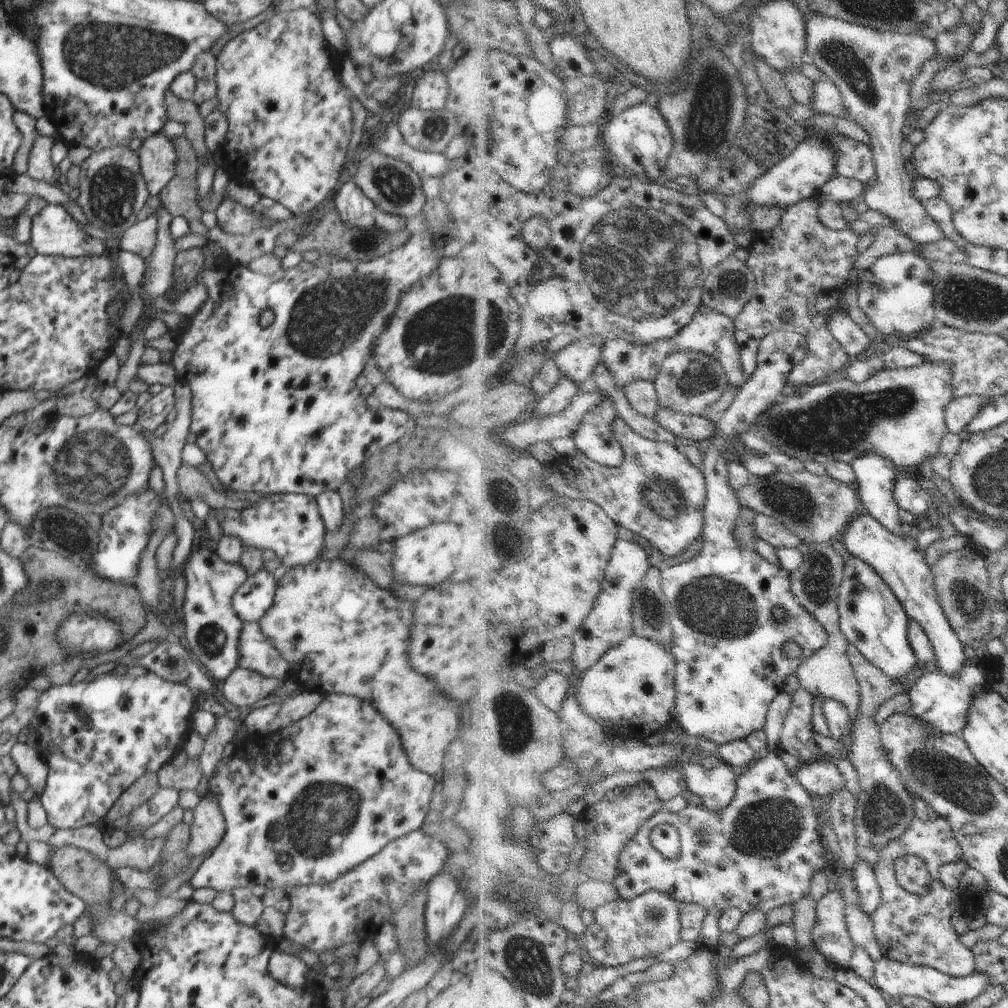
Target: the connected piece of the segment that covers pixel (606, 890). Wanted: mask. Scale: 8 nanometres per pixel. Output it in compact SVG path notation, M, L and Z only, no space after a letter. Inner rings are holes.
M580 879L575 901L580 912L590 910L595 913L600 907L606 906L620 897L614 883Z

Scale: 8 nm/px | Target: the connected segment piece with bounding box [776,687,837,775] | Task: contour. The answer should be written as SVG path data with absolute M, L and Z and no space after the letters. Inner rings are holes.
M804 687L795 694L791 715L786 721L780 746L778 750L776 750L776 752L787 761L793 775L796 775L797 771L807 763L810 763L812 760L816 761L817 757L823 757L824 759L830 758L830 760L836 764L837 758L828 754L828 752L819 745L819 742L815 740L817 726L813 720L815 718L816 697L815 694L812 694L812 692Z

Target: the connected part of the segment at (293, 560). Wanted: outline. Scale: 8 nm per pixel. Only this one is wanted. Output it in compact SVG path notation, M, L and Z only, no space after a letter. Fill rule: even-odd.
M289 492L280 494L264 494L259 503L251 503L252 506L241 510L243 515L238 518L221 518L221 532L224 535L235 536L242 541L243 546L253 546L261 550L273 551L275 556L282 559L282 564L288 565L287 570L304 566L312 562L322 554L324 547L323 538L327 528L325 527L322 515L318 510L315 497L302 493Z

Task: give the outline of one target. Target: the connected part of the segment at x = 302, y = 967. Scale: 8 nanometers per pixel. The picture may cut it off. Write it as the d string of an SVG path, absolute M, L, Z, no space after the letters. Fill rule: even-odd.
M274 951L269 958L271 975L291 987L297 987L306 982L307 966L298 955L283 951Z

